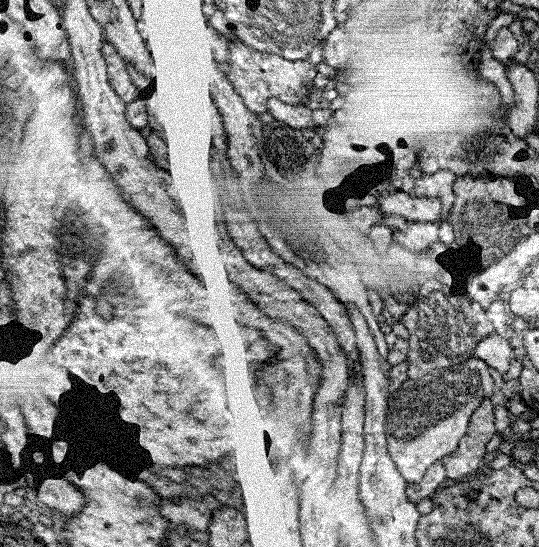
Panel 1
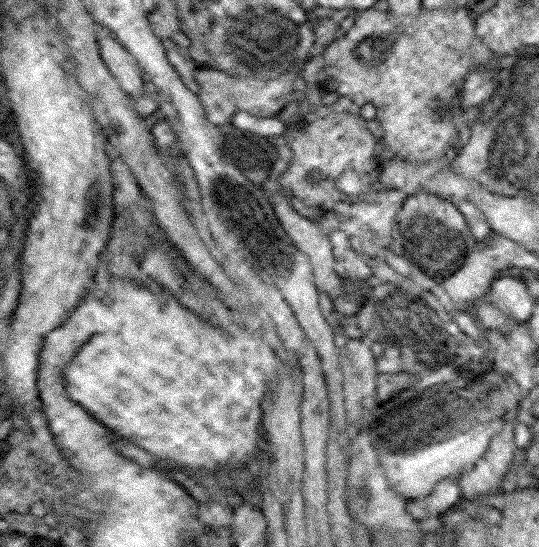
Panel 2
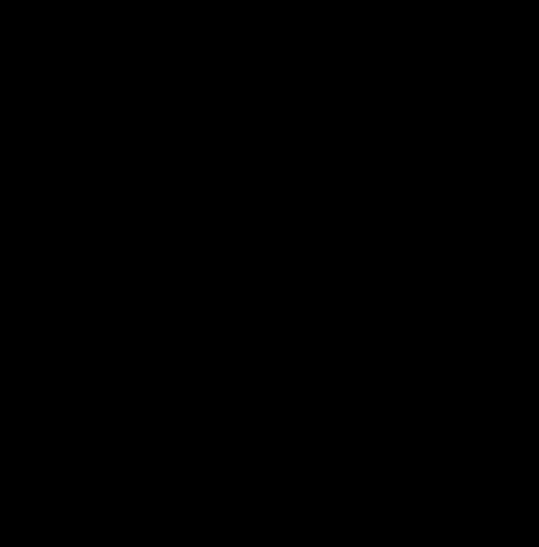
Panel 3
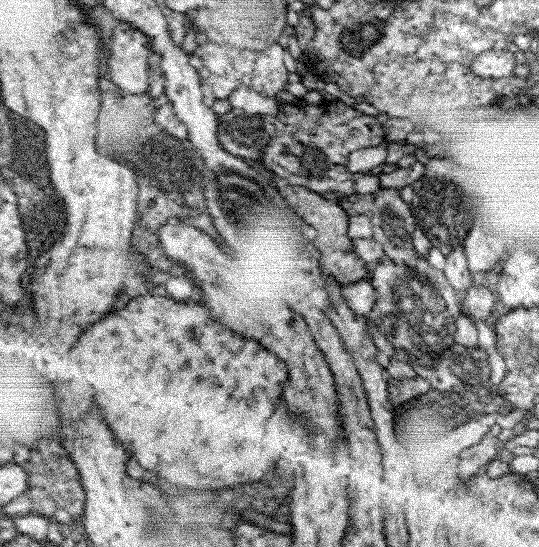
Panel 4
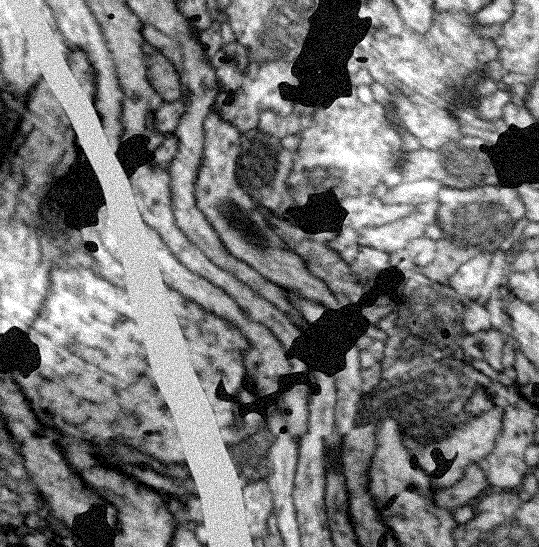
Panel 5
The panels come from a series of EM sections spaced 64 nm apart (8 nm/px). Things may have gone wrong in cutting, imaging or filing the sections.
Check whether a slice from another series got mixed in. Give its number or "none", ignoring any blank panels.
none

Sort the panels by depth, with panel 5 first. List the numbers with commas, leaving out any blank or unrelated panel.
5, 1, 2, 4

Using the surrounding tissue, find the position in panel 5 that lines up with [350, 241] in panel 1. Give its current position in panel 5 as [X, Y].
[315, 253]

